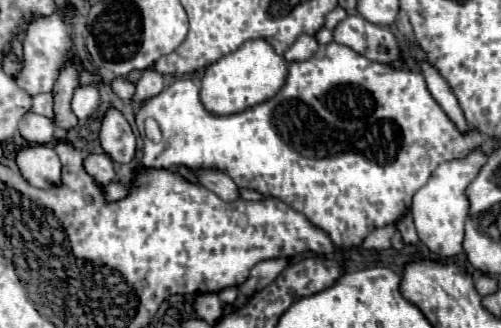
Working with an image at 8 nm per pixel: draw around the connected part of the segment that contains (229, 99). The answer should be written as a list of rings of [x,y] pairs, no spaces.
[[[263,38],[249,40],[233,54],[211,64],[201,78],[201,100],[213,114],[235,114],[273,98],[287,78],[287,62]]]

